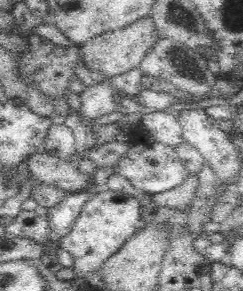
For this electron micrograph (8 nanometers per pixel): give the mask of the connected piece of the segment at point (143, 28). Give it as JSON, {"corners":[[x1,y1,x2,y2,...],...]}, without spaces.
{"corners":[[145,17,141,21,135,21,133,25,127,25,124,29,119,31,111,31,89,39,87,43,80,46,81,57,83,63,87,67,91,67,101,74,104,74,108,79,113,75,123,75,130,69,140,67,143,57,153,49,153,45,163,37,161,31,158,31,153,25,151,17]]}

